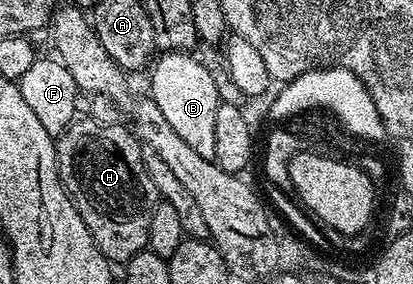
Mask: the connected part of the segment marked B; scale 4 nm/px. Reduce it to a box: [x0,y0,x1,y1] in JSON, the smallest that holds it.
[148,52,220,161]

